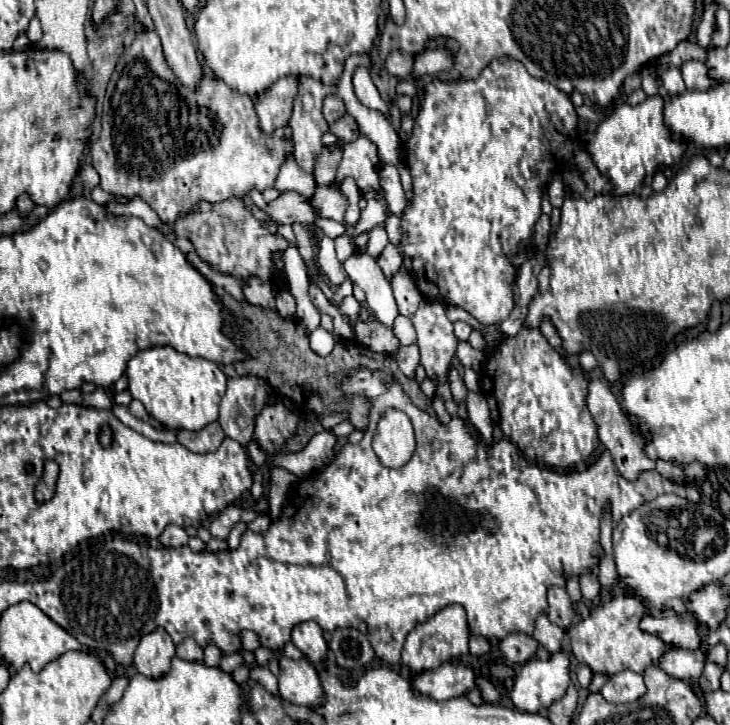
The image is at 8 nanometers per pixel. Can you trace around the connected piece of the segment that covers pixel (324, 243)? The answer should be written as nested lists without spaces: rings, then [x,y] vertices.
[[[321,237],[317,245],[317,265],[319,269],[329,277],[333,287],[341,287],[341,283],[347,279],[343,265],[339,263],[335,255],[335,243],[329,237]]]

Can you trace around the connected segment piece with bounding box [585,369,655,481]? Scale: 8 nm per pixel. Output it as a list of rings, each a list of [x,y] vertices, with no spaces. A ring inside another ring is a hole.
[[[595,369],[589,375],[589,393],[587,393],[587,405],[589,411],[593,413],[593,419],[597,421],[597,435],[601,439],[601,443],[611,451],[615,469],[621,473],[621,477],[633,481],[637,479],[643,471],[655,469],[655,461],[649,461],[649,457],[645,457],[645,443],[641,441],[641,437],[633,437],[633,429],[629,429],[629,421],[627,417],[621,413],[621,407],[617,405],[615,395],[609,389],[609,383],[603,381],[601,371]]]

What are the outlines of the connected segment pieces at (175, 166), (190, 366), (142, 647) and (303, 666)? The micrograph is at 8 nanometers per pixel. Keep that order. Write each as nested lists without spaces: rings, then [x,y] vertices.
[[[141,31],[129,43],[117,63],[109,83],[109,111],[103,115],[103,133],[97,143],[89,145],[93,167],[101,177],[101,187],[109,193],[125,197],[141,197],[147,201],[167,225],[191,209],[199,199],[217,203],[231,197],[245,199],[251,189],[273,187],[281,165],[293,157],[291,127],[265,133],[259,129],[253,97],[239,95],[225,81],[203,71],[197,89],[185,87],[169,69],[161,39],[155,31]]]
[[[149,347],[139,351],[127,363],[127,377],[131,397],[139,399],[151,417],[173,431],[201,431],[205,425],[217,421],[219,401],[227,387],[227,377],[217,363],[203,357],[189,357],[173,347]]]
[[[155,629],[153,633],[141,637],[135,649],[133,663],[141,675],[157,679],[169,671],[173,655],[175,643],[169,633],[165,633],[165,629]]]
[[[281,657],[279,667],[279,693],[285,701],[303,705],[307,709],[315,709],[325,703],[325,691],[321,689],[319,671],[307,657],[301,657],[297,661]]]

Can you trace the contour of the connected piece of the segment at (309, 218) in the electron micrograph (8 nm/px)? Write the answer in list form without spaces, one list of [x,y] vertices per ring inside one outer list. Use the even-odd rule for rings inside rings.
[[[297,191],[283,193],[277,201],[269,203],[263,211],[267,213],[271,223],[289,223],[289,225],[293,225],[297,221],[297,223],[307,225],[307,223],[313,223],[315,219],[319,219],[319,213],[313,207],[311,197],[305,197]]]

